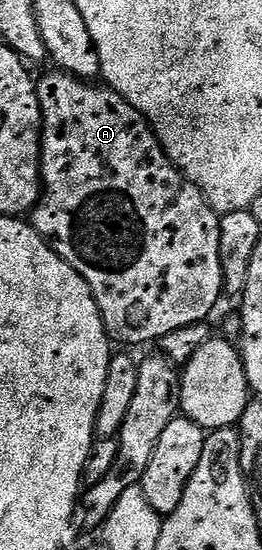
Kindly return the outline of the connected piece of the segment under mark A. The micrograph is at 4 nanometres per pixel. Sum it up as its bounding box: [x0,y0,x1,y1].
[29,73,225,346]

